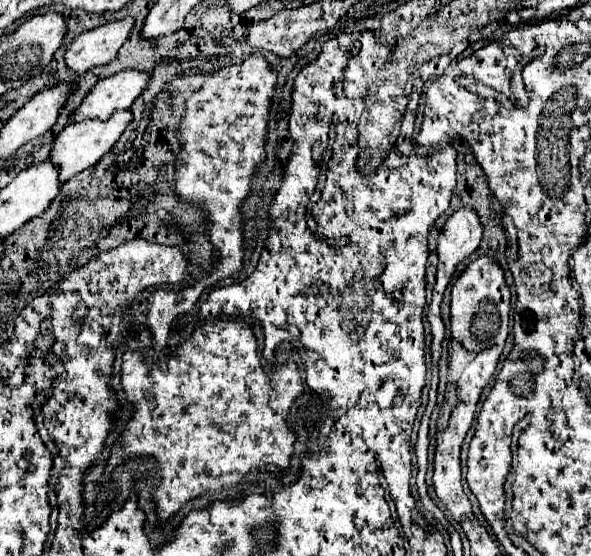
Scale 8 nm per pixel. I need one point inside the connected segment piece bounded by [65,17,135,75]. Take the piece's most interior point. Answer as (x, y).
(100, 45)

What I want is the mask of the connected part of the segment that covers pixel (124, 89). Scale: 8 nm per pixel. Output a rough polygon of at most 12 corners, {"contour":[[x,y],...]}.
{"contour":[[129,69],[97,81],[73,121],[129,109],[149,73]]}

